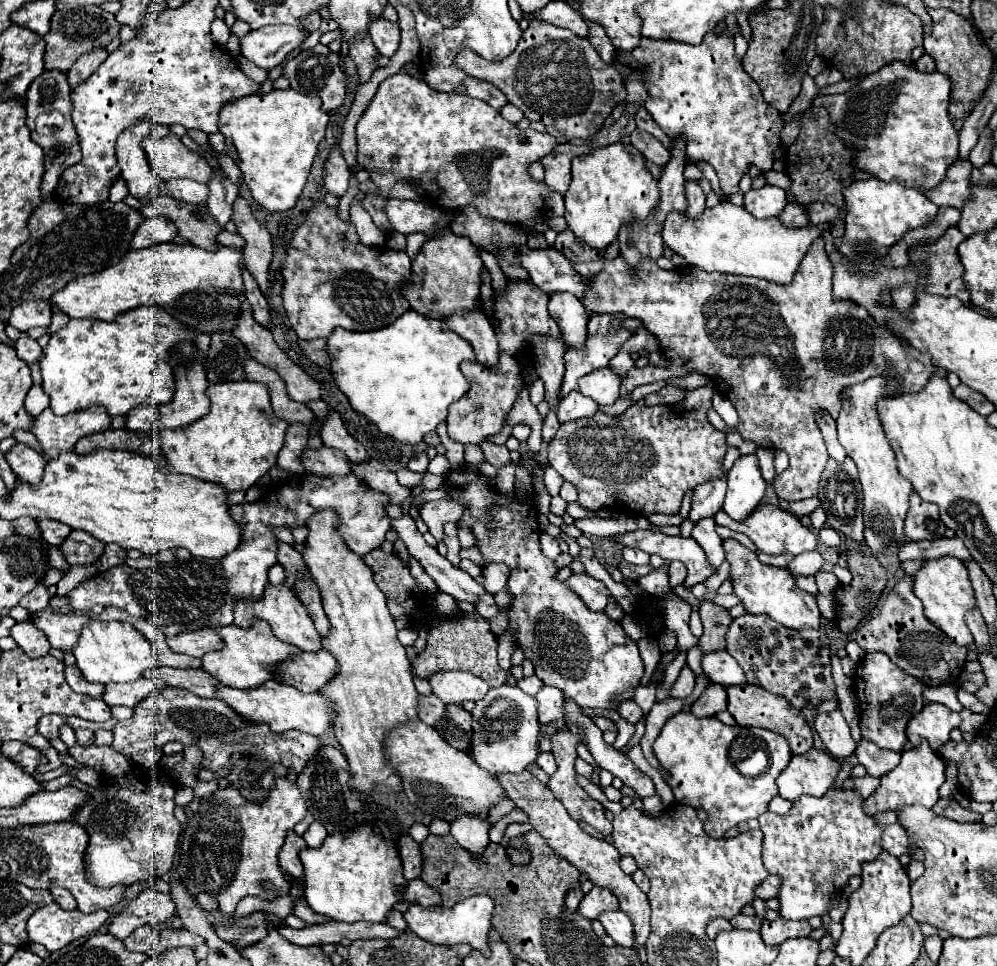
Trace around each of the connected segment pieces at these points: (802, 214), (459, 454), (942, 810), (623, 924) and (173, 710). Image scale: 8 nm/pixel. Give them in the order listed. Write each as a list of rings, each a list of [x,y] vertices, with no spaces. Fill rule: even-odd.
[[[787,204],[777,218],[787,228],[803,228],[803,226],[809,224],[807,212],[805,212],[805,208],[801,204]]]
[[[446,421],[438,425],[436,432],[441,439],[442,445],[446,448],[445,456],[449,460],[451,468],[461,468],[465,463],[464,445],[450,439],[447,433]]]
[[[939,798],[937,804],[933,806],[933,812],[937,816],[945,816],[945,818],[951,818],[951,820],[957,820],[957,822],[981,822],[981,814],[971,812],[967,808],[961,808],[951,798]]]
[[[621,910],[615,912],[603,912],[597,916],[597,920],[603,924],[605,932],[619,944],[619,946],[633,946],[633,924],[629,916]]]
[[[165,688],[153,690],[147,698],[141,700],[135,708],[135,716],[117,722],[113,728],[113,748],[125,756],[135,756],[137,752],[145,752],[153,746],[163,746],[169,740],[179,740],[183,746],[201,746],[205,766],[209,770],[219,770],[223,764],[229,766],[229,758],[233,752],[251,754],[261,762],[269,764],[285,764],[287,768],[295,768],[297,772],[315,756],[317,748],[321,748],[321,740],[315,736],[307,736],[299,730],[289,730],[285,734],[273,734],[265,724],[249,724],[237,712],[227,708],[223,702],[215,698],[199,698],[181,688]]]

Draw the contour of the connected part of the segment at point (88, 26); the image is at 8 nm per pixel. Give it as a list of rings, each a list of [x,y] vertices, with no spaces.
[[[99,6],[75,8],[75,10],[57,10],[51,18],[51,30],[45,40],[45,70],[69,72],[71,64],[83,54],[95,48],[105,48],[113,38],[119,36],[121,24],[115,20],[115,14],[101,10]]]

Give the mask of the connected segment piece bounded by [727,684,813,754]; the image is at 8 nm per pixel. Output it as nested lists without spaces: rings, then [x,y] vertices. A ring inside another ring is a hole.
[[[741,684],[741,686],[727,686],[727,702],[729,702],[727,710],[737,720],[739,726],[761,726],[787,736],[793,754],[805,754],[809,752],[809,748],[813,748],[813,732],[805,722],[803,712],[791,708],[791,704],[787,704],[781,696],[771,696],[763,688],[753,684]]]

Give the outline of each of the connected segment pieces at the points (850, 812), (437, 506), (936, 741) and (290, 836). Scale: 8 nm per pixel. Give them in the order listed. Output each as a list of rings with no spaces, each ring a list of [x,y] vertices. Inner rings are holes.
[[[833,784],[821,798],[801,796],[793,802],[793,808],[785,816],[777,816],[773,812],[765,812],[763,816],[759,816],[763,832],[763,866],[769,874],[781,876],[781,888],[777,896],[781,918],[805,920],[811,916],[821,916],[829,908],[829,902],[835,892],[841,892],[841,888],[851,876],[861,874],[861,862],[875,860],[881,854],[879,836],[887,824],[897,822],[897,816],[895,812],[881,812],[881,820],[877,816],[871,818],[863,812],[861,804],[863,798],[855,790],[837,790],[837,784]]]
[[[437,500],[437,502],[425,502],[421,506],[421,518],[425,520],[425,524],[429,526],[429,532],[435,536],[437,544],[441,544],[443,540],[443,524],[445,522],[457,522],[463,514],[465,506],[455,502],[455,500]]]
[[[927,704],[923,710],[913,716],[907,724],[907,740],[915,746],[921,740],[927,740],[933,750],[943,746],[949,740],[949,732],[961,724],[957,712],[949,710],[943,704]]]
[[[293,830],[287,832],[287,838],[285,838],[285,844],[281,846],[279,850],[279,864],[285,872],[289,872],[291,876],[295,878],[303,878],[303,866],[301,866],[301,860],[299,860],[299,852],[301,848],[305,848],[305,840],[301,836],[297,836]]]

